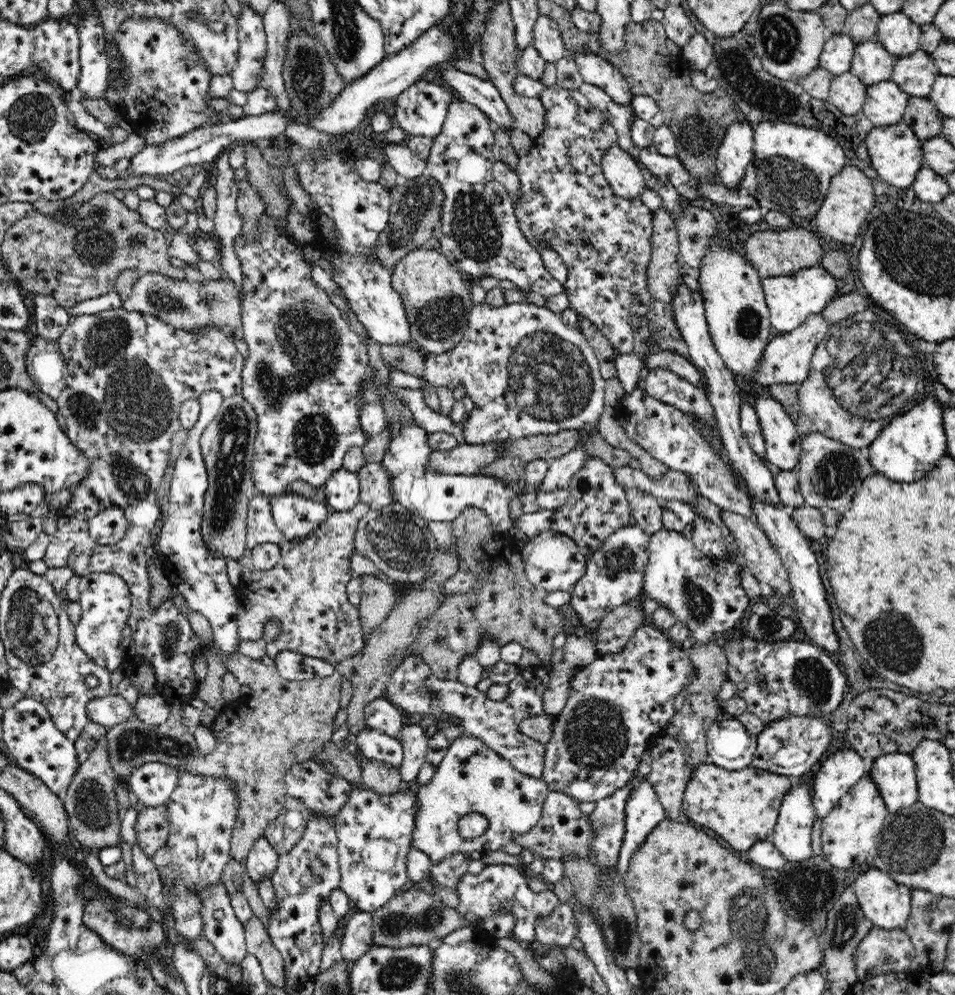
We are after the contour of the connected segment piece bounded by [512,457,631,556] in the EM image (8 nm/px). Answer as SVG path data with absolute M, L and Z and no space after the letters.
M585 457L584 466L576 474L569 486L569 499L555 511L539 510L523 513L514 519L514 528L526 535L526 542L544 531L564 534L570 537L578 548L590 555L612 532L628 526L630 505L626 498L626 488L618 485L612 467L596 457Z

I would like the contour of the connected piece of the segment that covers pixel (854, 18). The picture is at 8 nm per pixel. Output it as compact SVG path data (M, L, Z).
M869 2L863 4L860 8L847 13L846 33L856 45L875 40L880 19L881 14Z

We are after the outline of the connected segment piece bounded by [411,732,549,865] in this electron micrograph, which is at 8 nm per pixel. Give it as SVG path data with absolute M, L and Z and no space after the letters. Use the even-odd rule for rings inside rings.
M468 732L460 734L458 738L451 741L446 756L440 761L432 780L418 789L417 796L419 796L421 807L415 816L411 847L426 853L431 864L434 865L446 860L449 856L472 851L482 853L502 851L511 855L519 855L521 847L518 840L541 819L543 804L549 793L544 779L526 776L518 772L510 761L502 758L485 742ZM470 813L478 813L486 817L488 828L479 838L465 840L458 832L458 822L460 818Z

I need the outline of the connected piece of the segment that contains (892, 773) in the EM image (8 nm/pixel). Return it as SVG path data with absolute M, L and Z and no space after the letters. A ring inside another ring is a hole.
M885 754L870 761L869 768L889 812L919 801L916 765L911 754Z

